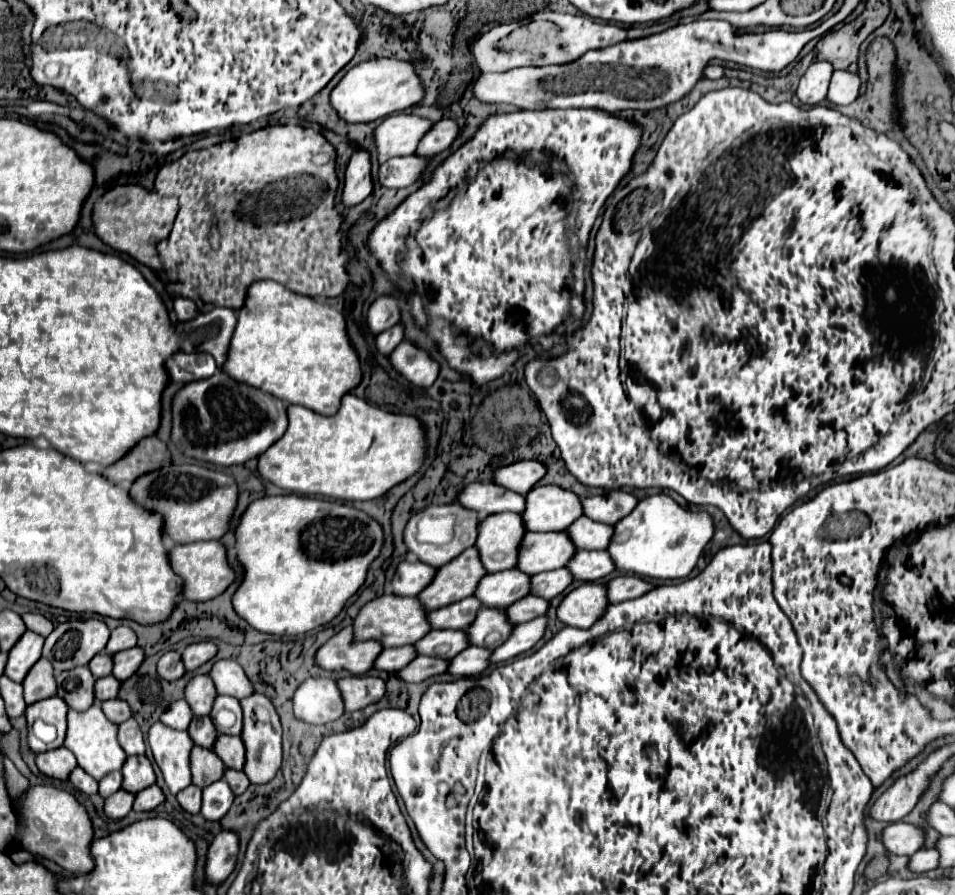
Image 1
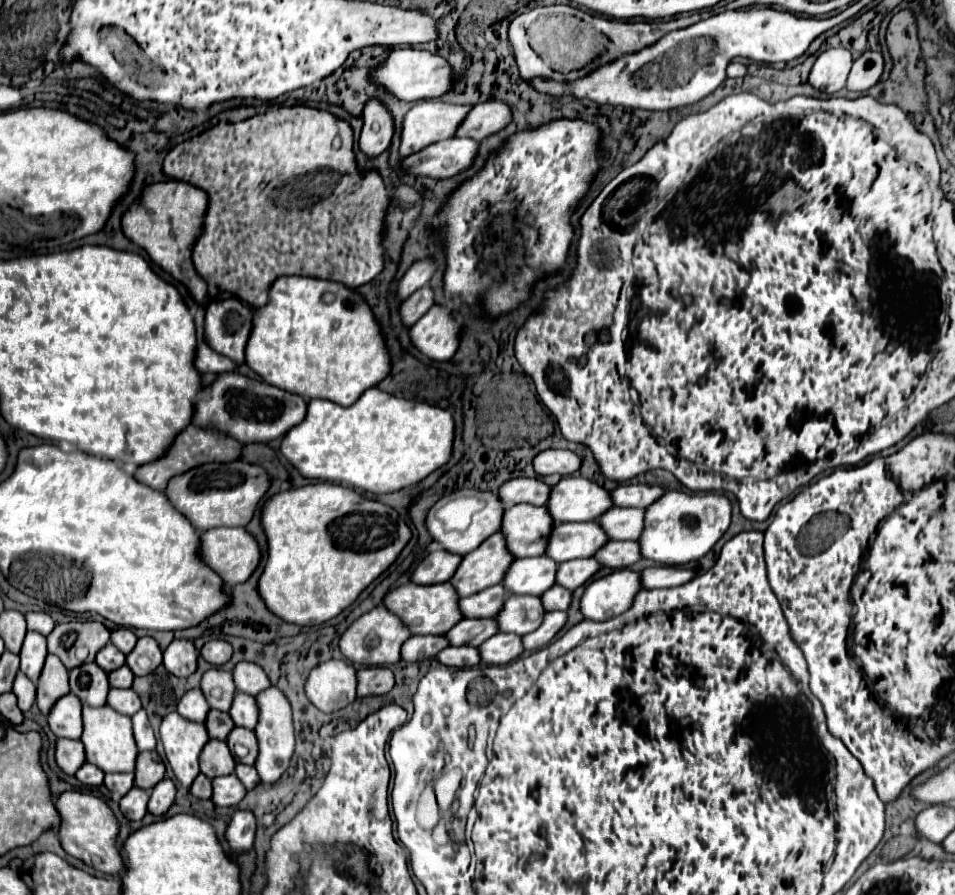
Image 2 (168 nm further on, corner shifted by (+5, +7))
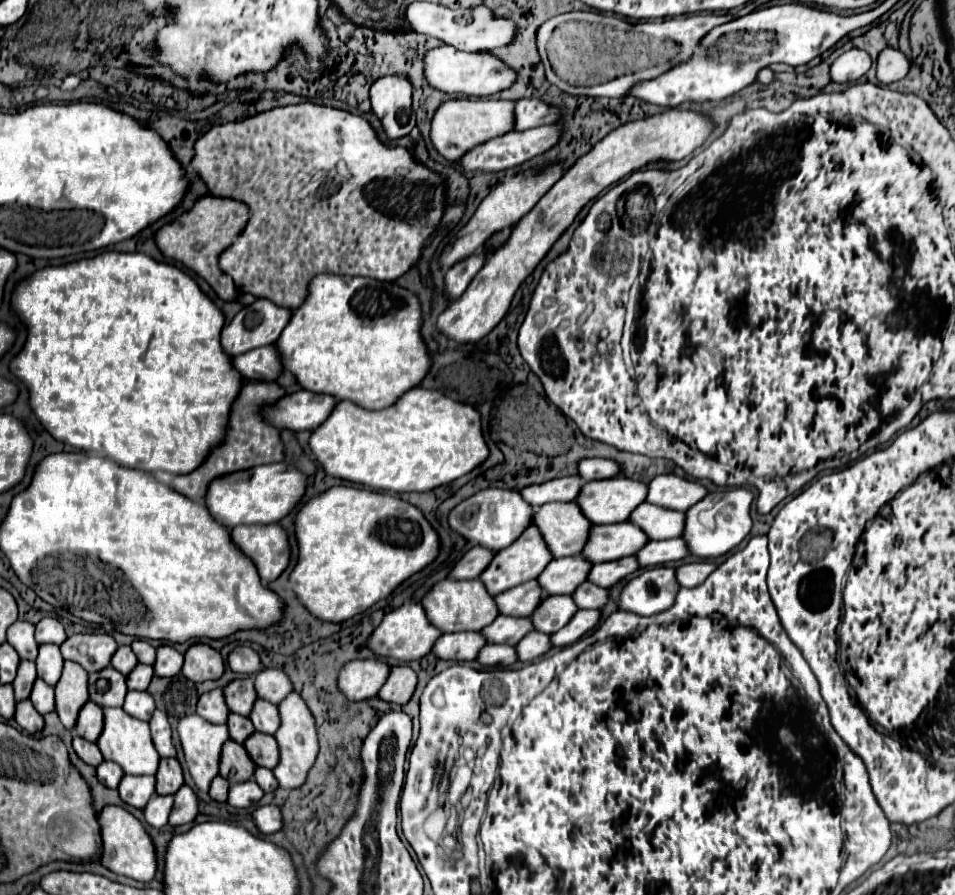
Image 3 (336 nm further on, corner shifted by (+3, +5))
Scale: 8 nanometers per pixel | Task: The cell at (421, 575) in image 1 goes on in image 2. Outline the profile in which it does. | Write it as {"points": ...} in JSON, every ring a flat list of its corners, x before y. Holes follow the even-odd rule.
{"points":[[436,550,436,552,424,556,416,564,410,580,414,584,440,584,440,582,446,582,452,576,454,568,458,568,458,560,460,560,460,556,454,556,446,550]]}

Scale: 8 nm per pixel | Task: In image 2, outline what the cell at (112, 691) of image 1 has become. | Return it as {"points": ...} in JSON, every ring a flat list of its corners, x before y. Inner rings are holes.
{"points":[[122,666,122,668,108,674,108,682,110,682,112,688,130,688,132,678,134,678,134,674,126,666]]}

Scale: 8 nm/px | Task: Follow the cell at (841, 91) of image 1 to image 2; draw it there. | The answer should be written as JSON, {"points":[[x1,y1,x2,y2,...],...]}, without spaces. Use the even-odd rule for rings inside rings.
{"points":[[864,52,860,58,854,60,848,78,846,78,846,90,850,92,864,92,872,88,884,68,884,60,880,52]]}

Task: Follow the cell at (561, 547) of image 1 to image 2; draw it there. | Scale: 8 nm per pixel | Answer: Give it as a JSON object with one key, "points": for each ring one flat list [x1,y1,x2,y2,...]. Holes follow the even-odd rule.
{"points":[[598,522,554,524,544,556,552,558,558,564,574,558,590,558,606,542,608,538]]}

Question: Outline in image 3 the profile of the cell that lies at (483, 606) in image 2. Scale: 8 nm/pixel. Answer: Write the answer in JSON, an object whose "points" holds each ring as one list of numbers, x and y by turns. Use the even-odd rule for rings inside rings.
{"points":[[528,580,504,594,498,594,496,604,500,606,500,614,530,616,546,596,548,594,542,590,542,586,536,580]]}

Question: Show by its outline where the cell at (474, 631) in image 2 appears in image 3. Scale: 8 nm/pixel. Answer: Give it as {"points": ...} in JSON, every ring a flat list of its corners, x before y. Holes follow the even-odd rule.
{"points":[[500,616,496,618,496,622,492,622,492,626,484,628,484,634,488,634,494,644,516,644,532,630,534,626,530,618]]}

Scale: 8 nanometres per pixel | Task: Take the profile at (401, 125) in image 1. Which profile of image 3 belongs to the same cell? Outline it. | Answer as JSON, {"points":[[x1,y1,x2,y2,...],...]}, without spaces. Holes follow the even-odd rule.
{"points":[[456,98,448,100,436,110,434,120,432,120,432,148,440,152,444,158,458,160,462,158,468,150,504,136,514,130,516,116,514,116,514,100,492,100,492,98,482,98,482,100,470,100,470,98]]}

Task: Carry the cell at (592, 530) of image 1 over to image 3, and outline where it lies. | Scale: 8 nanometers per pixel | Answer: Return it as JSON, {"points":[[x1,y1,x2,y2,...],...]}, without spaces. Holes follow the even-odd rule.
{"points":[[644,502,640,504,640,508,636,508,636,512,632,512,630,520,636,522,638,526,644,526,644,530,652,534,652,540,664,540,682,536,686,514]]}

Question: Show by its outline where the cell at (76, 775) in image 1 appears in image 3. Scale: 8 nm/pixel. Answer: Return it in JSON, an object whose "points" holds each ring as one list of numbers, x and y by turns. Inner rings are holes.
{"points":[[102,762,96,770,98,770,98,780,104,782,108,788,118,788,124,776,124,770,116,762]]}

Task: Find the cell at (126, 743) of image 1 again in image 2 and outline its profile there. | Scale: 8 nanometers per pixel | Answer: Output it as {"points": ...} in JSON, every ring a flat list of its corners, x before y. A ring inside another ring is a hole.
{"points":[[140,710,132,716,132,730,134,730,134,740,136,740,136,746,140,752,156,748,156,736,148,724,148,716,144,710]]}

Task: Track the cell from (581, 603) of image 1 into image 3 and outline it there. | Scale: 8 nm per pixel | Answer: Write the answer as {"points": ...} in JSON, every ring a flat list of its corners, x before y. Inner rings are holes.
{"points":[[648,568,624,586,620,594,620,608,644,616,660,614,674,606,678,590,680,584,674,568]]}

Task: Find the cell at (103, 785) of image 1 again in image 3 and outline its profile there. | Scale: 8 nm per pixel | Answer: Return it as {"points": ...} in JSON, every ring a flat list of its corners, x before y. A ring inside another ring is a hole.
{"points":[[124,776,120,782,120,798,138,810,144,810,148,800,156,794,156,778,154,776]]}

